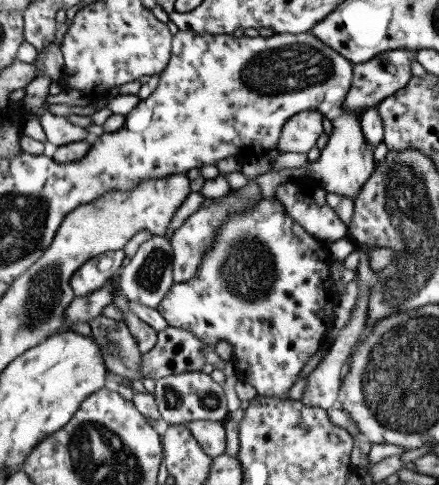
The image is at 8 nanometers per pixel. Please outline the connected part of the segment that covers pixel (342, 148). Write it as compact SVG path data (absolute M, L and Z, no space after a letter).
M340 108L340 113L333 115L330 120L333 128L328 135L326 145L320 150L318 159L307 162L300 169L282 168L270 170L254 178L246 178L239 171L226 173L224 176L228 180L228 185L232 190L236 190L252 181L252 183L256 183L260 187L260 196L274 197L275 189L280 183L286 183L299 176L305 176L313 178L324 189L326 194L334 193L342 195L342 197L346 197L346 199L352 201L358 195L358 191L361 190L362 185L370 177L376 165L372 159L373 146L364 139L361 123L358 123L358 120L361 120L361 115L354 113L354 111L344 111L344 109Z

